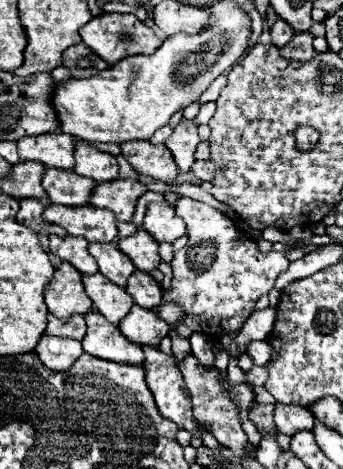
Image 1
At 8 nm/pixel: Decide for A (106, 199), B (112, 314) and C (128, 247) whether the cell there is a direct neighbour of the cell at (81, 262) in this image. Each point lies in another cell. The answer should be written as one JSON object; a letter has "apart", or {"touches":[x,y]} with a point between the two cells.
{"A":"apart","B":{"touches":[90,274]},"C":"apart"}

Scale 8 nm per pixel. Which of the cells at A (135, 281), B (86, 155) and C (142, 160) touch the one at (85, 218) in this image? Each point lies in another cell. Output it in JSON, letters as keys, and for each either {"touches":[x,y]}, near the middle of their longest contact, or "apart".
{"A":"apart","B":"apart","C":"apart"}

